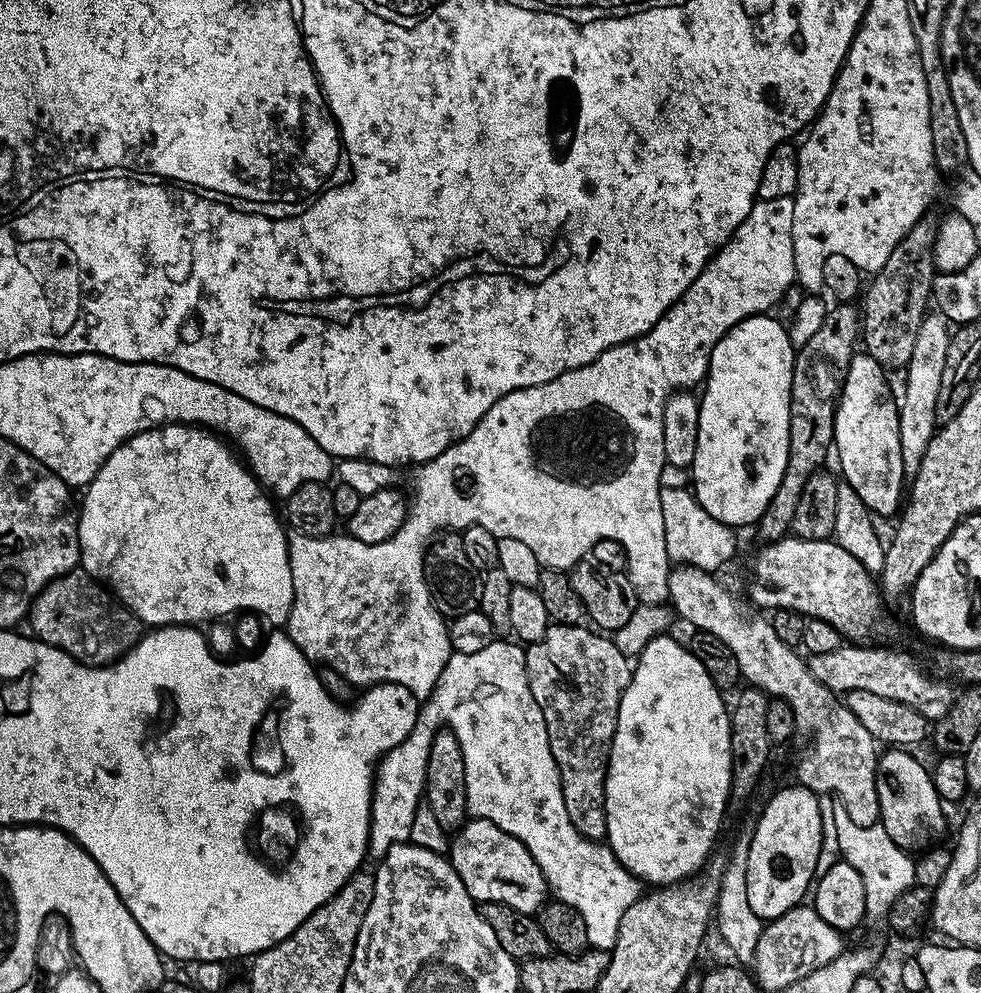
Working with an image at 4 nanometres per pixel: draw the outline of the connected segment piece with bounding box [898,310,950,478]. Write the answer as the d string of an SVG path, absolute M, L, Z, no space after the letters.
M938 310L929 311L918 330L918 342L914 342L914 354L906 369L904 396L899 397L898 442L902 442L902 466L905 477L916 475L918 466L930 446L937 430L934 402L938 402L938 386L942 382L942 369L946 366L946 346L950 346L950 321Z

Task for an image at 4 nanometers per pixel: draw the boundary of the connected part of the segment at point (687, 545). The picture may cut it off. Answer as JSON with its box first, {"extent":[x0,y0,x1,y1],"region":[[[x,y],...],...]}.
{"extent":[662,488,736,573],"region":[[[688,488],[682,490],[663,489],[662,514],[666,526],[666,554],[673,565],[694,564],[703,572],[715,573],[719,564],[724,564],[728,556],[736,552],[735,531],[729,525],[719,524],[696,501],[695,495]]]}

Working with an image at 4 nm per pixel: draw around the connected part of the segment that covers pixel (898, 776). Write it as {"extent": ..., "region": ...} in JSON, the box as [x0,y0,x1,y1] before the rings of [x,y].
{"extent":[876,750,948,848],"region":[[[884,750],[876,761],[876,789],[880,807],[880,827],[890,834],[899,848],[928,848],[944,831],[948,824],[944,821],[944,808],[940,795],[932,785],[932,774],[912,757],[908,750]]]}

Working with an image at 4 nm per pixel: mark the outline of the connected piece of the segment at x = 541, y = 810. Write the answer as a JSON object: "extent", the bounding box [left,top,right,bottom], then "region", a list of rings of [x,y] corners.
{"extent":[420,638,643,952],"region":[[[496,638],[484,650],[475,651],[474,654],[453,651],[452,656],[446,662],[446,666],[438,678],[436,689],[434,689],[432,695],[427,700],[423,701],[420,715],[424,718],[424,724],[440,724],[447,731],[453,732],[462,746],[464,777],[466,778],[466,790],[468,791],[468,812],[473,817],[494,822],[494,826],[506,830],[506,834],[510,834],[522,841],[530,850],[532,857],[536,859],[537,869],[541,873],[546,872],[546,880],[555,894],[553,897],[559,903],[564,903],[569,908],[575,909],[580,917],[582,917],[584,925],[587,927],[589,945],[597,951],[610,952],[616,944],[618,926],[621,925],[622,914],[626,912],[635,900],[639,900],[643,895],[643,883],[622,867],[611,847],[607,844],[600,845],[597,841],[588,840],[582,834],[578,834],[578,830],[574,830],[574,822],[570,822],[570,814],[566,814],[566,802],[562,802],[560,771],[554,762],[554,754],[550,754],[550,738],[546,734],[546,718],[542,718],[542,706],[538,706],[538,702],[534,702],[534,694],[530,694],[530,682],[528,681],[528,671],[526,670],[526,658],[524,657],[525,649],[511,639],[508,639],[509,641],[504,639],[508,638]]]}

